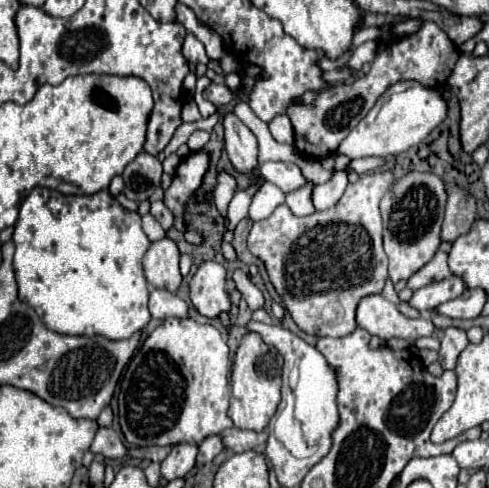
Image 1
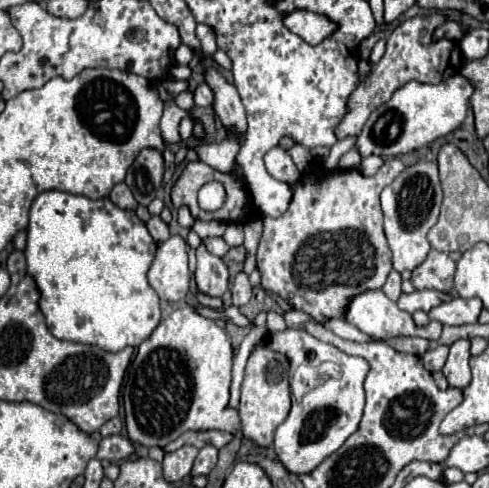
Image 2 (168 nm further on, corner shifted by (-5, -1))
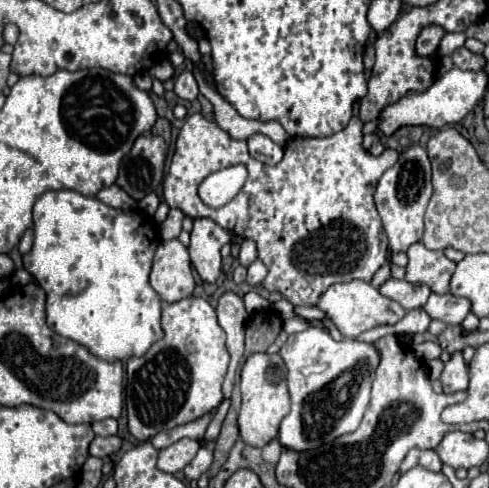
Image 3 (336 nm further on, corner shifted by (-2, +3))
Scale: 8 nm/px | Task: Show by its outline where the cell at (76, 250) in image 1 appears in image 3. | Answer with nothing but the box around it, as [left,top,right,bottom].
[23,190,163,362]

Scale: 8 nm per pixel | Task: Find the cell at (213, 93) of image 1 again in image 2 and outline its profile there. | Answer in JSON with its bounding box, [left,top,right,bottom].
[194,84,214,106]

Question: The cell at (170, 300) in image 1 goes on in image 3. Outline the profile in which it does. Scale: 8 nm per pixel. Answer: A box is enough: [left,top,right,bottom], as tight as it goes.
[279,326,381,452]

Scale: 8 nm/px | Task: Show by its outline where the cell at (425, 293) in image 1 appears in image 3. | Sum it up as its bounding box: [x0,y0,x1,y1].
[379,278,431,310]

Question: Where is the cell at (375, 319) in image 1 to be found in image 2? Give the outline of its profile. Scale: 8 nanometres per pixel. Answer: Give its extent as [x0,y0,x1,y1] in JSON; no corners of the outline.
[346,290,442,340]

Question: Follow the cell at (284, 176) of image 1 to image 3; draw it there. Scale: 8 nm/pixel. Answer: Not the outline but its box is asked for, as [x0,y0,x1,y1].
[247,134,283,164]

